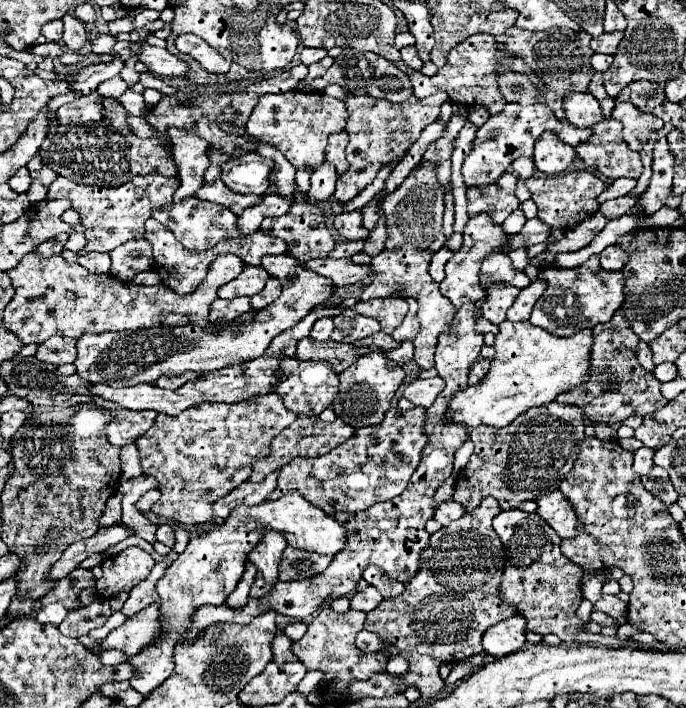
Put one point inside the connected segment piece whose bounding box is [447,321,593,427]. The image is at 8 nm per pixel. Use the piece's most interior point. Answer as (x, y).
(531, 367)

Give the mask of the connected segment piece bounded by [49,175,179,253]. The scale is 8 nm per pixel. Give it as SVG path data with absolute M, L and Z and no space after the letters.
M145 175L145 177L133 177L121 187L91 187L91 185L77 185L69 179L57 177L53 185L49 187L49 199L55 197L69 197L73 203L73 209L81 215L81 225L85 227L87 235L87 247L79 253L89 251L101 251L109 253L115 247L119 247L125 241L141 239L145 233L145 221L151 217L151 209L157 205L169 205L171 195L179 187L177 177L163 177L163 175Z

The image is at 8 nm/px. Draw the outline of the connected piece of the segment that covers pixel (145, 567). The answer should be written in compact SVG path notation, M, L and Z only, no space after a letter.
M127 547L119 555L107 557L101 563L103 577L97 579L99 597L109 599L121 591L131 591L151 573L153 565L153 557L141 547Z

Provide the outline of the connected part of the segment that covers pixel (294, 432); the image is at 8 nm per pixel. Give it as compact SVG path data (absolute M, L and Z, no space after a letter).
M297 417L297 421L293 425L289 425L289 429L283 429L273 439L271 455L265 461L255 461L255 467L253 467L253 473L251 473L249 481L261 481L261 477L265 477L269 471L287 465L295 457L319 457L319 455L325 455L331 449L335 449L337 445L341 445L343 441L347 441L353 435L353 431L355 429L345 425L341 419L335 419L333 423L325 423L319 417Z

